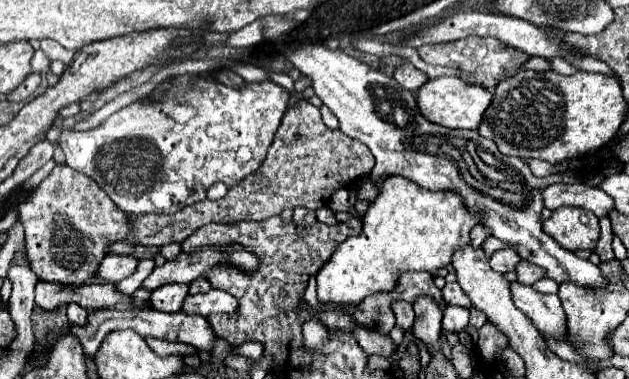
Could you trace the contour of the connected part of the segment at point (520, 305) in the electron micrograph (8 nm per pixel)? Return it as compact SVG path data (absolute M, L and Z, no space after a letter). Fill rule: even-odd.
M518 281L510 283L510 291L512 291L512 301L516 309L528 315L540 333L564 337L566 319L564 319L564 311L560 307L558 295L542 295Z

